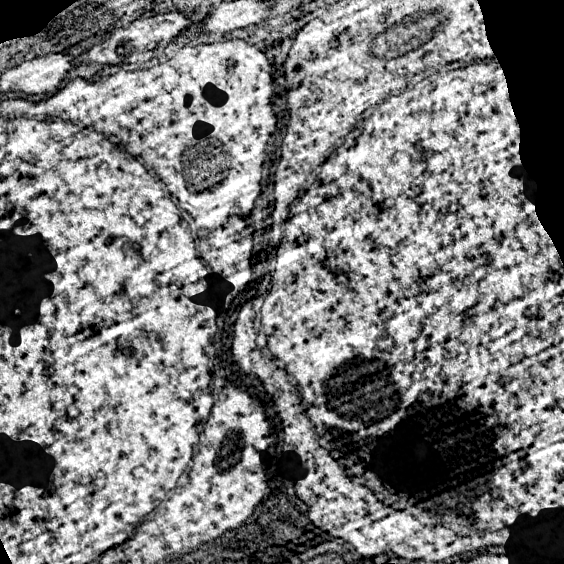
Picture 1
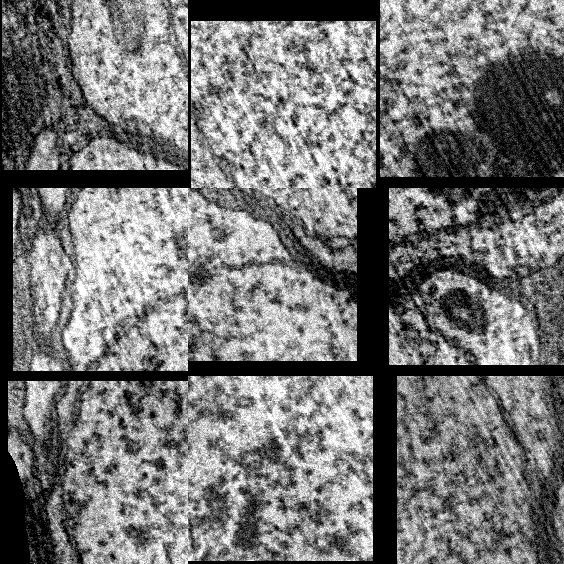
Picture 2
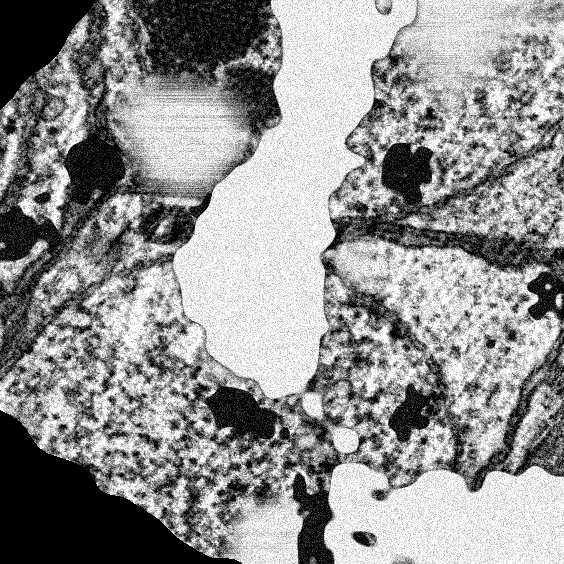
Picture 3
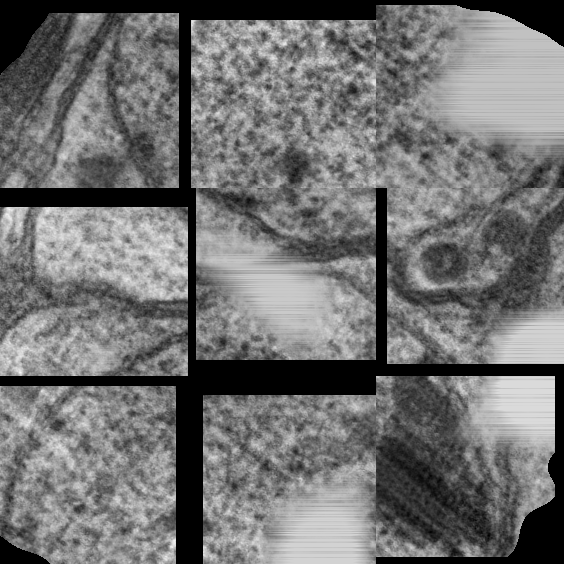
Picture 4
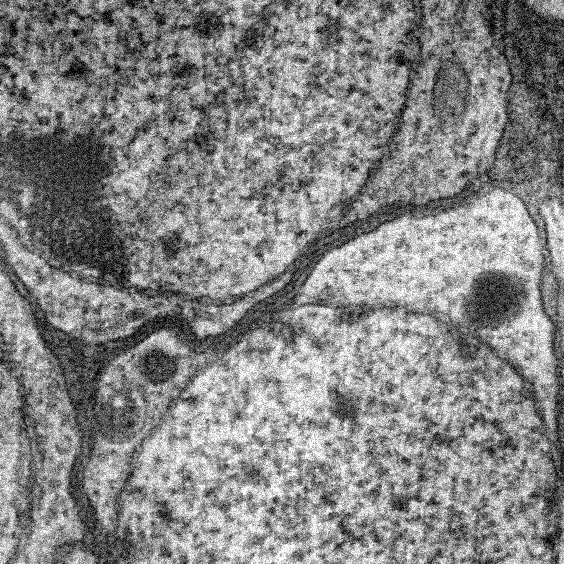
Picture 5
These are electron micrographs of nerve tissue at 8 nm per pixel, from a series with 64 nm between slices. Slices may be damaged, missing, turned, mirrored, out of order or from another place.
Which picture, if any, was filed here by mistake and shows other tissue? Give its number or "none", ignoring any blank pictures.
none

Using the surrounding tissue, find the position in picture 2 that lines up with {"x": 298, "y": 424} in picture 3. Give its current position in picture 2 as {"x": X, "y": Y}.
{"x": 231, "y": 423}

